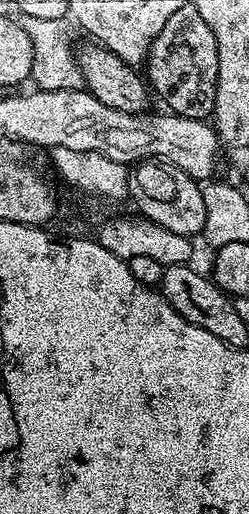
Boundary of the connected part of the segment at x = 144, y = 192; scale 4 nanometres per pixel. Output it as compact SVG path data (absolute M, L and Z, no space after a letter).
M159 161L135 164L128 177L128 195L143 218L162 225L162 229L170 229L170 233L196 237L204 230L206 206L201 184L174 165Z

